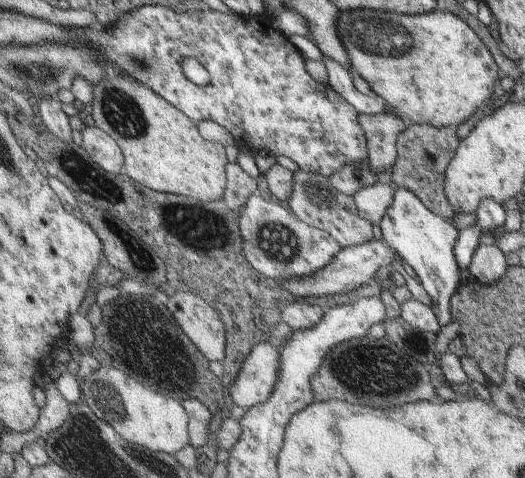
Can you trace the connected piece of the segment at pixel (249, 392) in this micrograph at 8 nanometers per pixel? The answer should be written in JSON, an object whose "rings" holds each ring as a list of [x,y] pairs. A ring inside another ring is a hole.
{"rings":[[[267,342],[253,346],[252,353],[245,358],[235,376],[235,382],[229,388],[229,396],[234,405],[249,409],[269,397],[279,372],[277,349]]]}

